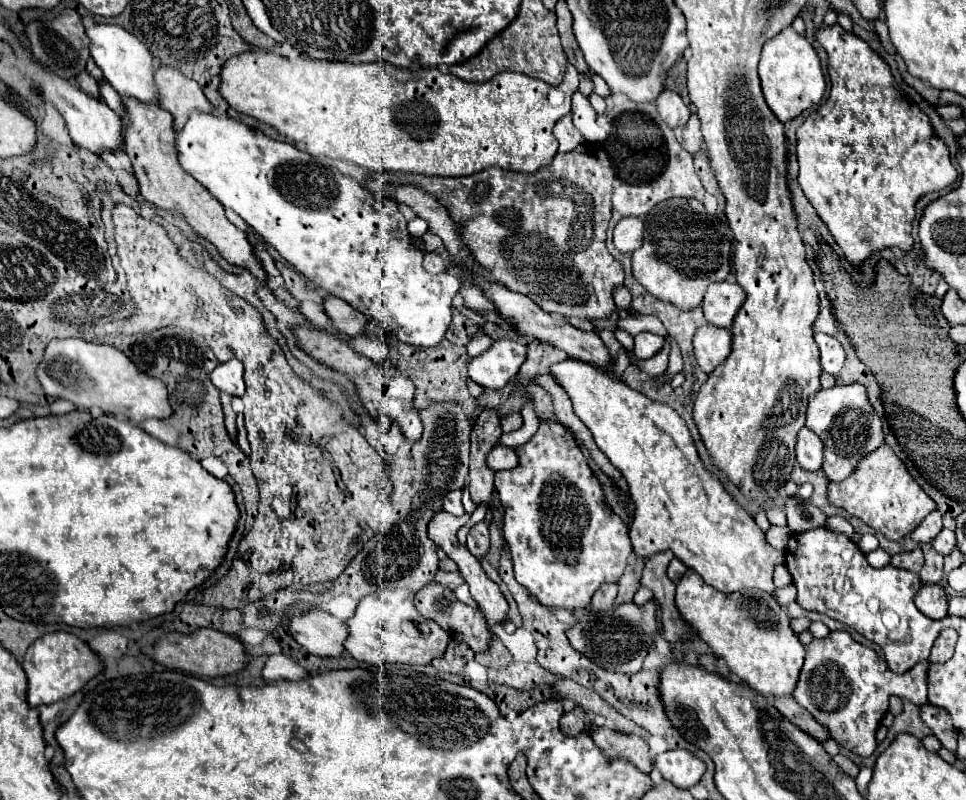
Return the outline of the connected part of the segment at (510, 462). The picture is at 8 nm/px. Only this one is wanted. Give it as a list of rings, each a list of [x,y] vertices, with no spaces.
[[[498,445],[492,449],[492,453],[488,455],[488,467],[492,471],[500,471],[500,469],[510,469],[518,465],[518,453],[514,447],[504,447]]]

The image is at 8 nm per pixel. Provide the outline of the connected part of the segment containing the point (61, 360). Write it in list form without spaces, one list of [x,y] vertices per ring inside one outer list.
[[[84,339],[50,341],[38,363],[36,377],[46,395],[68,399],[82,411],[98,407],[104,413],[130,419],[132,423],[140,423],[148,417],[166,419],[172,415],[166,385],[160,379],[140,373],[122,351],[110,345],[88,343]]]

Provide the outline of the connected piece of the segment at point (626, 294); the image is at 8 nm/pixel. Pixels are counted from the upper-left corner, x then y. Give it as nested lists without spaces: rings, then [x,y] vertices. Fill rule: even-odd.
[[[620,285],[620,287],[614,291],[614,301],[616,301],[618,307],[628,309],[628,307],[630,307],[630,291],[628,291],[624,285]]]

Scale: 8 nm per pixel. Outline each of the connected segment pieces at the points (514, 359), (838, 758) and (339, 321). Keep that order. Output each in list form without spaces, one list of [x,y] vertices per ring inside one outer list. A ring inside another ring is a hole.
[[[512,339],[494,341],[488,351],[474,357],[468,365],[472,381],[486,389],[502,389],[520,371],[526,361],[526,347]]]
[[[838,754],[833,759],[836,763],[838,763],[838,766],[840,767],[840,769],[842,769],[842,771],[844,771],[844,773],[850,775],[850,777],[852,778],[856,778],[860,769],[849,758]]]
[[[326,297],[324,299],[324,309],[328,313],[328,317],[334,321],[334,327],[344,333],[346,337],[360,337],[366,335],[366,317],[362,313],[358,313],[356,309],[352,309],[350,305],[346,305],[346,301],[338,299],[338,297]]]

